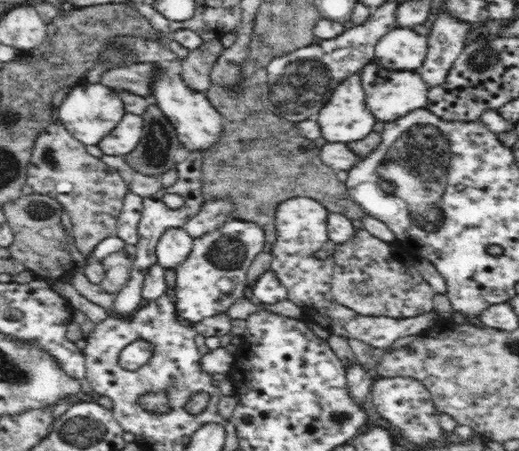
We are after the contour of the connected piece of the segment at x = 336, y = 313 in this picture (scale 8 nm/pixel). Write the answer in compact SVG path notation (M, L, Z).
M291 197L286 199L276 209L275 228L277 239L271 245L272 259L270 262L270 269L272 269L278 280L281 281L283 287L286 287L288 296L287 300L299 306L306 314L305 320L319 324L329 334L337 335L347 339L358 339L363 343L369 344L373 347L381 347L381 349L389 347L397 339L407 337L409 335L419 335L421 332L433 328L435 321L439 319L439 313L436 310L428 311L415 317L403 317L403 319L395 319L394 317L385 316L359 316L357 312L345 307L334 299L331 289L331 275L333 273L333 259L316 258L314 253L319 251L325 241L329 239L328 236L328 209L321 205L320 202L315 201L309 197Z

